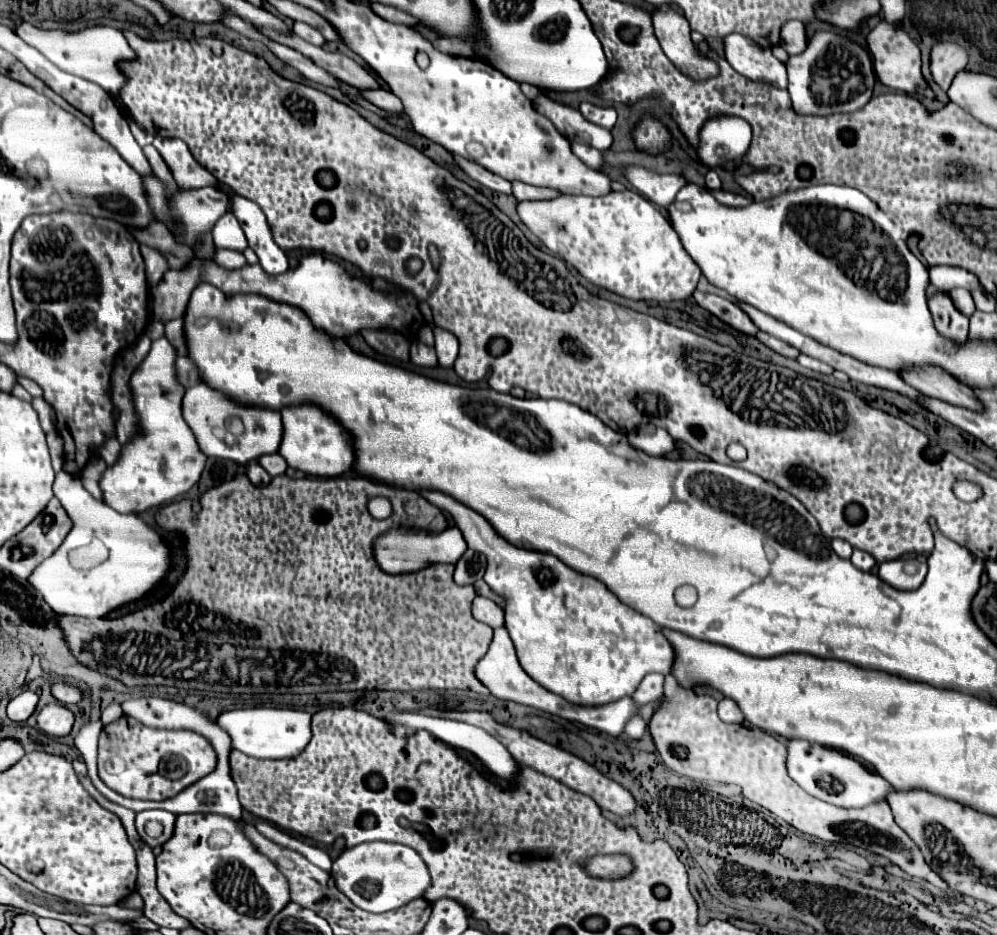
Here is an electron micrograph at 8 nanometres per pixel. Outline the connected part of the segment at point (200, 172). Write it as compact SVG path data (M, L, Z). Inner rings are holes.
M155 137L153 145L161 153L161 157L169 165L169 169L173 171L173 177L175 177L177 185L181 185L185 189L217 185L217 179L203 165L199 165L193 159L193 155L189 153L187 145L180 139Z

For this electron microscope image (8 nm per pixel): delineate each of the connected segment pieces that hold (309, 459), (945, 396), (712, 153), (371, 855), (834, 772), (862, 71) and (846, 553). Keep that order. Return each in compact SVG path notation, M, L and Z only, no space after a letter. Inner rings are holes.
M299 405L293 409L285 407L281 409L281 415L283 415L283 441L279 447L279 455L287 461L289 467L315 477L337 477L351 471L353 465L351 439L333 417L329 417L327 413L323 413L313 405Z
M911 367L899 373L911 387L921 393L945 401L949 405L961 405L963 409L981 409L981 401L973 397L973 391L959 383L955 377L937 367Z
M713 115L701 127L697 157L707 167L719 167L727 161L743 163L751 137L751 125L745 119L733 115Z
M371 841L345 849L333 861L331 875L337 889L345 893L357 907L375 907L375 913L407 905L409 901L423 897L425 889L431 885L431 875L419 853L407 845L387 841Z
M789 741L787 749L789 749L789 755L787 755L789 777L797 781L807 793L811 793L813 797L821 801L827 801L839 807L865 807L881 799L887 799L887 795L895 791L895 787L889 785L889 781L885 781L881 775L867 771L853 757L847 757L839 751L833 751L815 743L807 743L807 741ZM821 783L827 783L829 789L823 789Z
M815 31L803 53L787 59L789 95L799 115L853 113L869 99L875 83L873 63L863 47L831 31Z
M833 539L833 541L831 541L831 547L833 547L833 551L835 551L839 557L843 557L843 559L849 559L849 557L851 557L853 547L851 547L847 541L843 541L843 539Z

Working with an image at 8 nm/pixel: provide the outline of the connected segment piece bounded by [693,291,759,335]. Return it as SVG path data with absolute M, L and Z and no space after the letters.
M695 291L693 297L703 309L707 309L709 313L719 317L721 321L725 321L733 329L737 329L737 331L741 331L745 335L755 335L759 331L753 325L753 321L749 321L749 315L745 315L743 309L739 309L735 303L731 303L731 301L723 299L723 297L711 295L711 293L701 293L701 291Z

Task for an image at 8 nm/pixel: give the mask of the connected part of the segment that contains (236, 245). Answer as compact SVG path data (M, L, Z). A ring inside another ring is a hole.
M225 213L213 227L213 243L215 247L233 249L233 251L245 251L247 239L243 229L239 227L239 221L233 213Z

